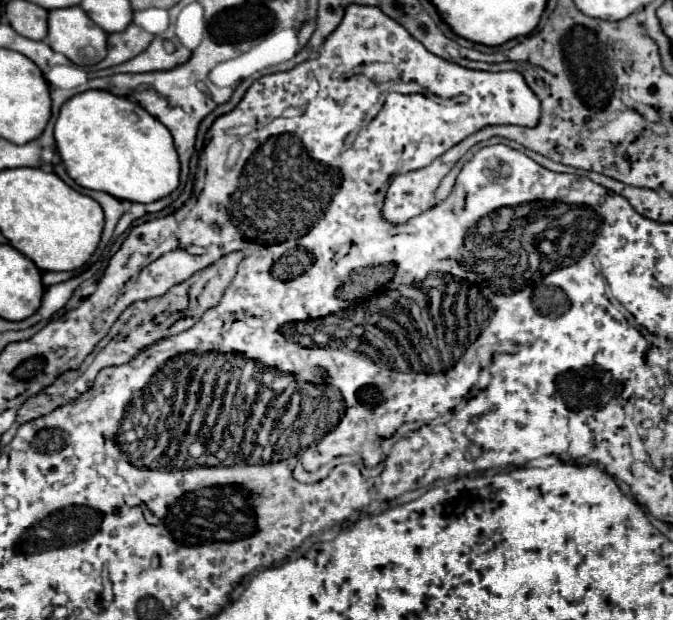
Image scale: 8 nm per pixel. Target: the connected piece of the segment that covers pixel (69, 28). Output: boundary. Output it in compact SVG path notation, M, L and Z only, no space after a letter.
M70 6L48 14L48 36L44 42L78 66L94 66L106 56L106 36L108 34L100 30L100 26L96 26L80 6Z

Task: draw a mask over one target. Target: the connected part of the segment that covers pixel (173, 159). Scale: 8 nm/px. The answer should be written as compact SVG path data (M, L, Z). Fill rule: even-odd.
M86 90L72 96L60 108L60 116L54 126L54 138L68 176L82 188L100 190L112 194L118 200L144 204L156 202L178 188L180 164L168 128L160 120L150 116L140 104L130 102L128 98L114 96L106 90Z

